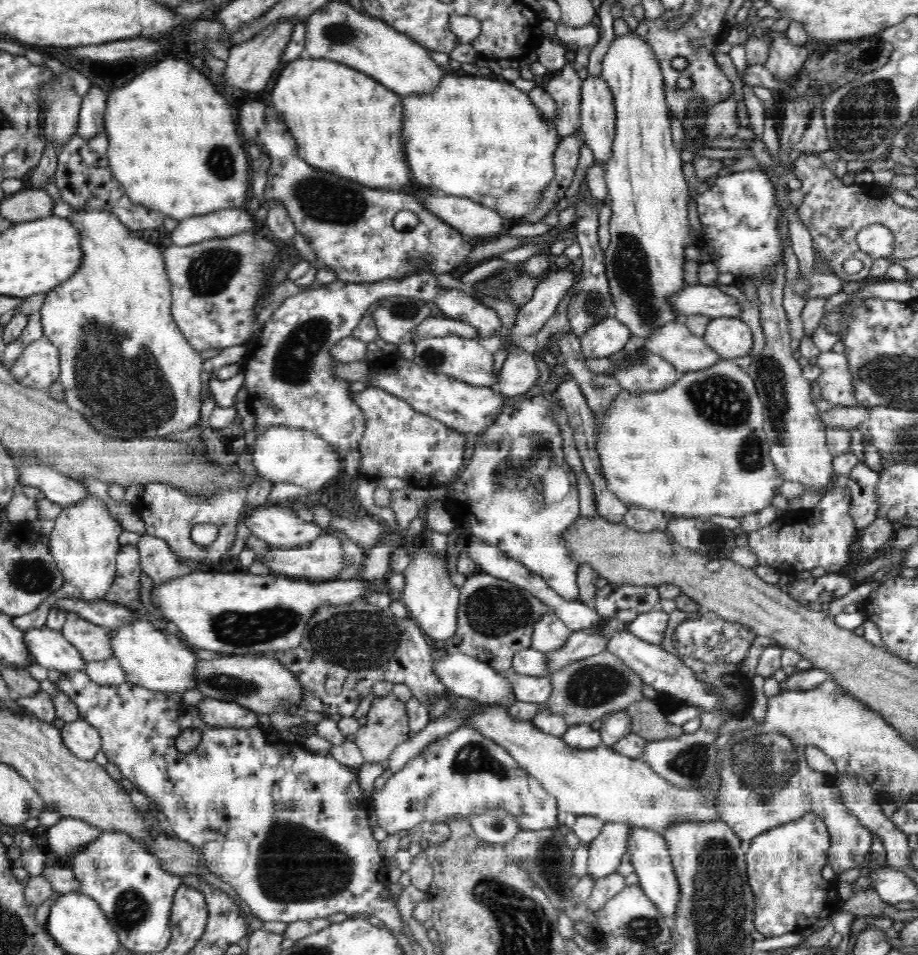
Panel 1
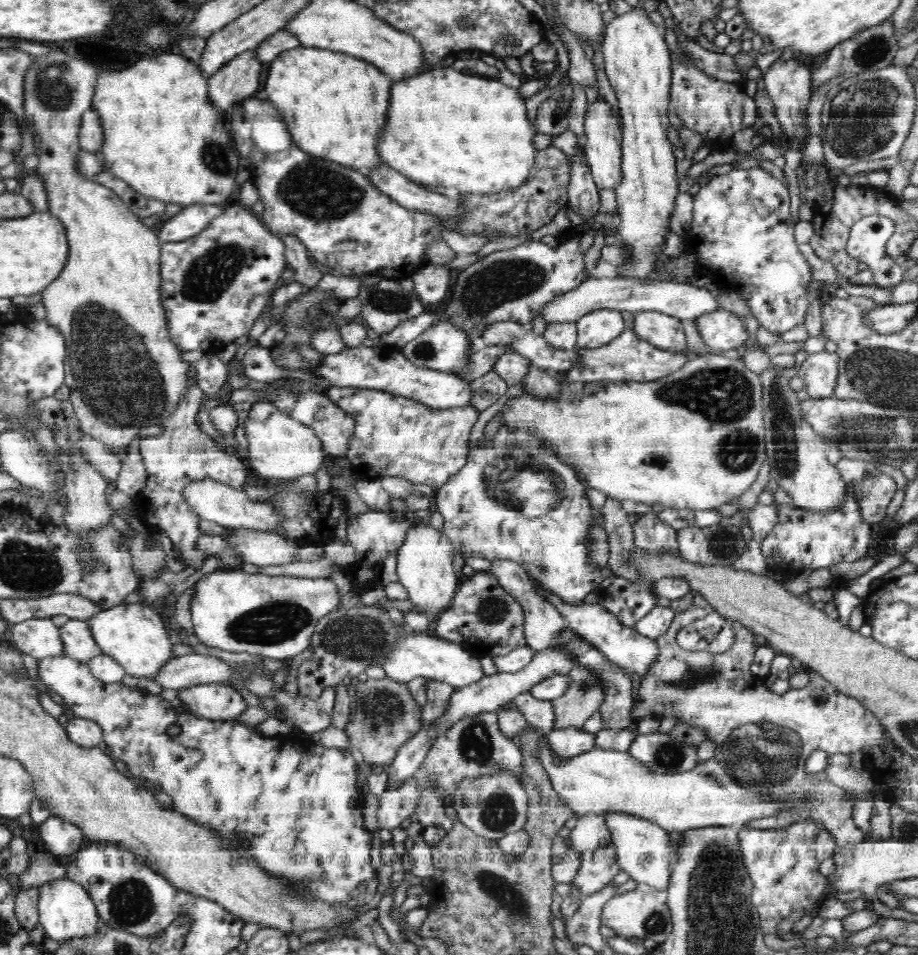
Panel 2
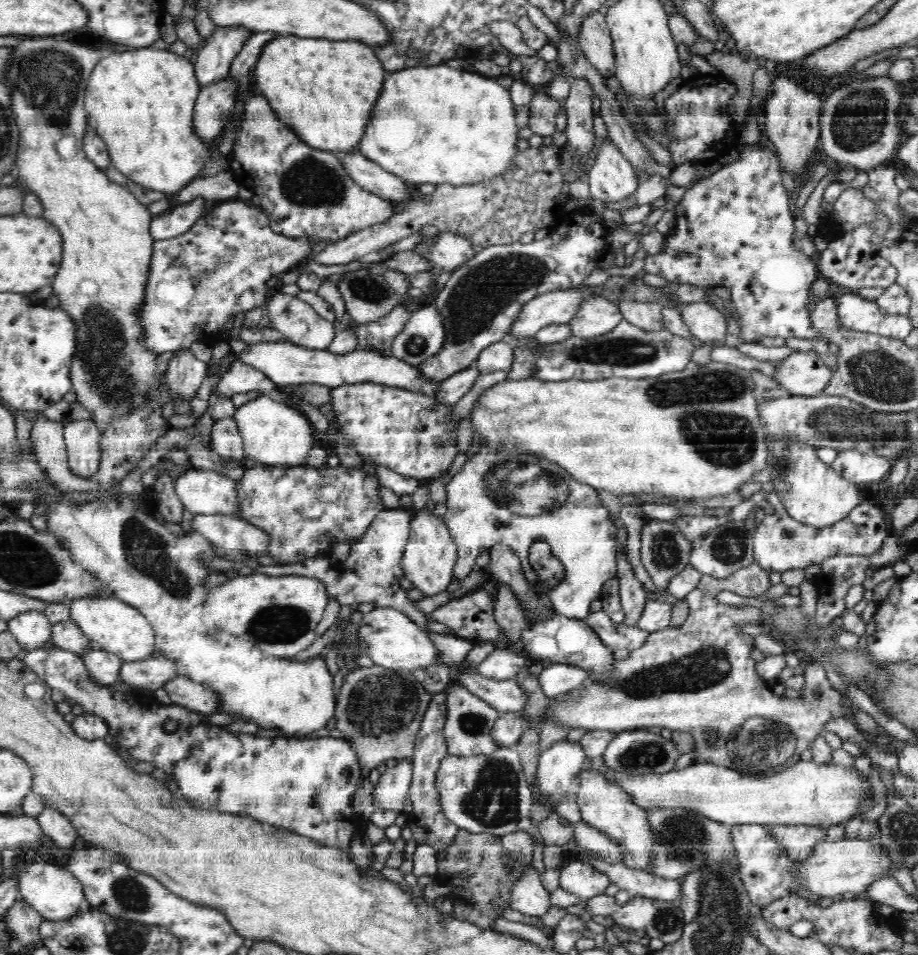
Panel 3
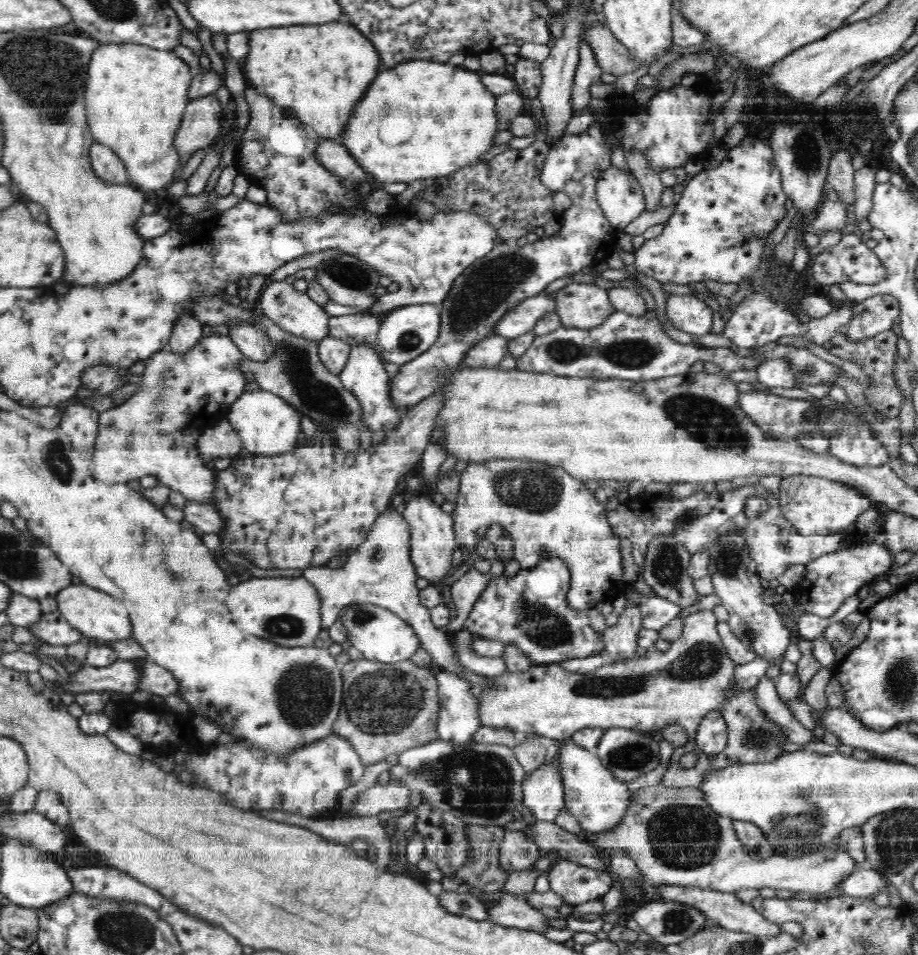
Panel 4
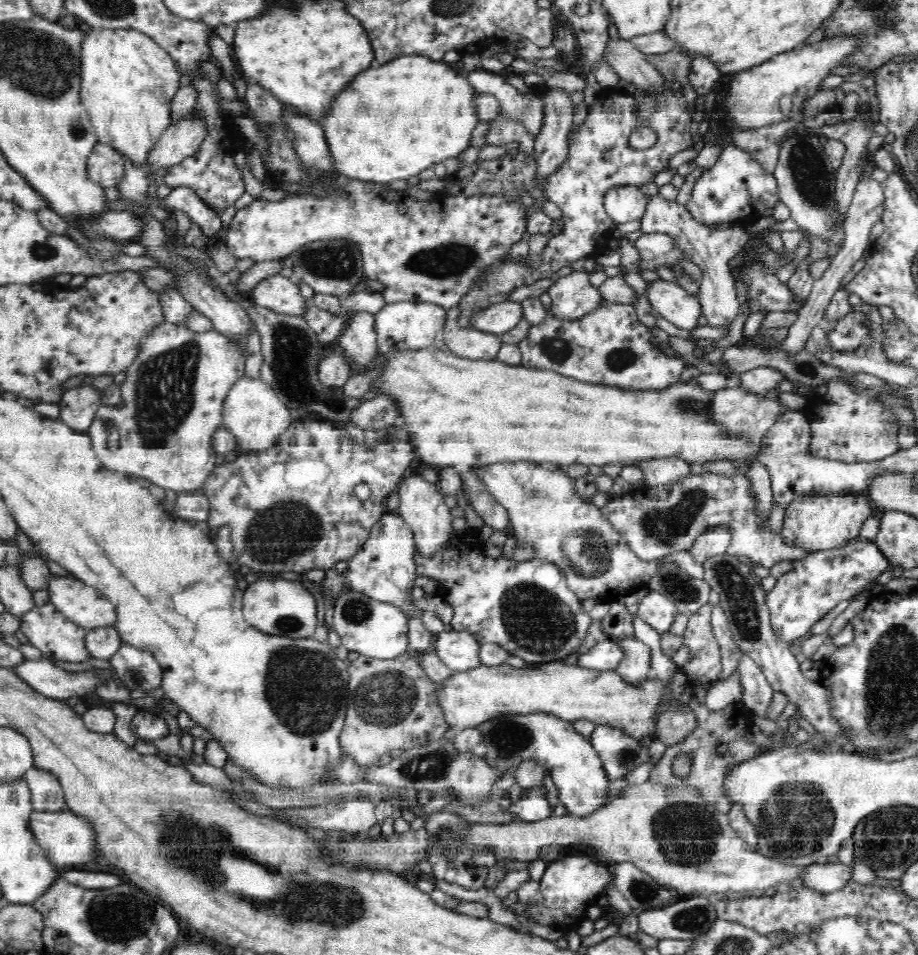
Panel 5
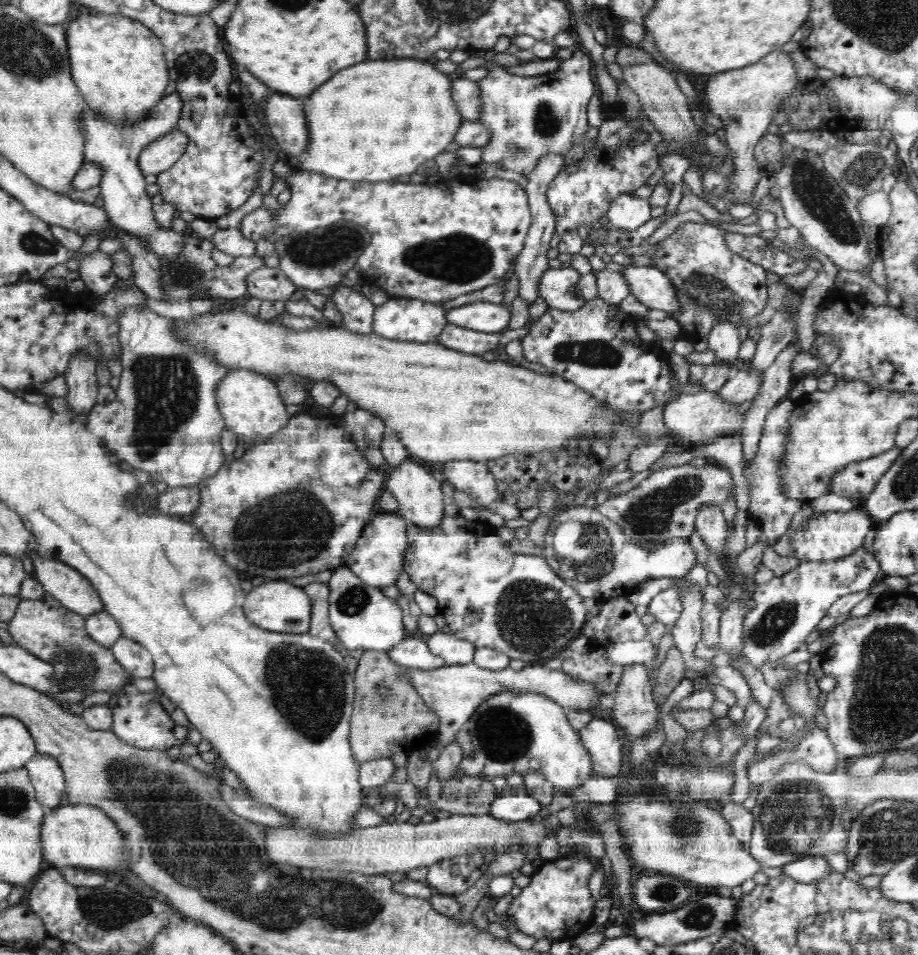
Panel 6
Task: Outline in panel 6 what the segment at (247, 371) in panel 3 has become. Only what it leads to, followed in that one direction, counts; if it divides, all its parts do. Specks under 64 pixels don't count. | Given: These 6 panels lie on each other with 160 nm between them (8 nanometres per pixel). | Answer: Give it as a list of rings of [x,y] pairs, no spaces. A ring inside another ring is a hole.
[[[129,306],[125,309],[119,317],[119,342],[121,345],[121,361],[122,361],[122,375],[120,376],[120,386],[115,390],[114,400],[109,403],[98,402],[91,408],[85,425],[90,429],[90,432],[98,440],[102,448],[108,449],[114,453],[118,460],[134,469],[143,470],[148,472],[149,476],[166,482],[168,487],[180,488],[182,486],[197,485],[202,479],[207,479],[209,476],[215,475],[226,463],[224,450],[220,445],[220,438],[225,426],[224,417],[220,414],[220,409],[216,405],[216,386],[229,374],[229,369],[221,367],[220,364],[214,364],[214,361],[208,358],[208,355],[202,355],[200,352],[194,351],[189,344],[182,344],[177,336],[173,335],[170,329],[173,328],[173,320],[159,316],[154,312],[153,308],[134,309],[134,306]]]

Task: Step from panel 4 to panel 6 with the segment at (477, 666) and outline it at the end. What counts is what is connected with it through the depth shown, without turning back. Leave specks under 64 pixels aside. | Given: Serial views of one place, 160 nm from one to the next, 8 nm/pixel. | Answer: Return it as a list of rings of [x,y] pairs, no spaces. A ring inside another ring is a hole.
[[[443,631],[435,632],[425,638],[430,652],[441,656],[446,665],[473,662],[476,647],[468,641],[452,635],[450,632],[444,633]]]

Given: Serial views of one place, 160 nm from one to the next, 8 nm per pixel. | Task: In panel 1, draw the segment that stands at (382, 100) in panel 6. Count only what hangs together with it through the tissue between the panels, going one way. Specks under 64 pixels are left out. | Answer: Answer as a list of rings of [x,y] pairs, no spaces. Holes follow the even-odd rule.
[[[426,51],[434,63],[444,69],[444,78],[432,92],[401,97],[400,136],[411,176],[424,186],[438,188],[444,195],[470,198],[482,206],[488,206],[509,225],[520,223],[520,218],[538,206],[544,188],[554,178],[554,152],[561,141],[555,125],[542,117],[527,92],[512,83],[484,78],[480,74],[456,75],[449,68],[450,58],[446,52]]]

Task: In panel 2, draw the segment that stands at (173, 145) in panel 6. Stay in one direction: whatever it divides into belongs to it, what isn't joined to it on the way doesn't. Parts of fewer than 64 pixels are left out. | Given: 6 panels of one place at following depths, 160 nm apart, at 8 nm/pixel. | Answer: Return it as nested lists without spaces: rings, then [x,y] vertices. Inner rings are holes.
[[[256,49],[243,52],[208,79],[208,100],[221,112],[221,117],[233,104],[258,95],[263,62],[256,57]]]

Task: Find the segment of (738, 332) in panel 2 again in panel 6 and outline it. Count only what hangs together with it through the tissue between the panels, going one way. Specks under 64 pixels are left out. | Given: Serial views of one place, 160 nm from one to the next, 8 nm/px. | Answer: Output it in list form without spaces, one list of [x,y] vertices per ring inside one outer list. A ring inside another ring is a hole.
[[[626,265],[622,272],[630,292],[648,309],[661,310],[677,318],[681,305],[676,298],[672,281],[660,269],[648,266]]]

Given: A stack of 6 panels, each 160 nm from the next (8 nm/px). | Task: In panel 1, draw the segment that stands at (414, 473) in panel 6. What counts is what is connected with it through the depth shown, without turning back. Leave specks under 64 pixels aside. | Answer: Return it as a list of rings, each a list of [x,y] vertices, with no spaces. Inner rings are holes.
[[[416,552],[416,558],[412,560],[410,568],[404,576],[406,587],[402,592],[401,600],[408,610],[409,618],[414,619],[428,638],[435,640],[440,646],[448,638],[456,634],[457,610],[459,607],[460,590],[448,580],[446,564],[440,556],[434,556],[430,552]]]

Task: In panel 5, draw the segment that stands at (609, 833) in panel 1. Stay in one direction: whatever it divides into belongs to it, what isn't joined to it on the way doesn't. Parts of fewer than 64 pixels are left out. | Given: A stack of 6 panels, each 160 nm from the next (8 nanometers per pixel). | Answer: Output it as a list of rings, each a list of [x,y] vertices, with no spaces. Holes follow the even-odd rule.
[[[568,856],[564,860],[558,860],[558,862],[550,862],[547,865],[544,876],[540,880],[540,898],[544,899],[544,906],[536,906],[536,908],[528,908],[527,914],[530,914],[536,922],[544,926],[556,926],[556,922],[560,924],[568,924],[568,926],[574,926],[576,922],[584,920],[584,912],[586,912],[586,900],[601,894],[608,886],[611,877],[611,868],[608,863],[605,862],[592,862],[588,856]]]

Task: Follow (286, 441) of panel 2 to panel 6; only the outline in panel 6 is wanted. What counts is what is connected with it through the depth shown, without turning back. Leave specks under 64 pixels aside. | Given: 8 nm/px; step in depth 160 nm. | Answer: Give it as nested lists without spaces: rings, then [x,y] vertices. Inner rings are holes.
[[[248,370],[230,371],[216,386],[216,405],[224,417],[224,428],[235,432],[248,445],[266,443],[291,418],[274,381]]]

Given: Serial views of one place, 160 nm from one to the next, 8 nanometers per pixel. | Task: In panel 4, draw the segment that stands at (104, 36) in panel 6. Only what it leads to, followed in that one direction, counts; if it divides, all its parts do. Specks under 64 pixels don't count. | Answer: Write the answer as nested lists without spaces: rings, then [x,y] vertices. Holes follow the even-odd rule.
[[[136,42],[99,44],[88,66],[84,104],[87,123],[93,140],[109,146],[124,163],[129,180],[137,188],[157,190],[174,181],[176,170],[184,160],[173,146],[173,137],[180,126],[188,100],[188,88],[193,79],[190,66],[172,51],[161,51]]]

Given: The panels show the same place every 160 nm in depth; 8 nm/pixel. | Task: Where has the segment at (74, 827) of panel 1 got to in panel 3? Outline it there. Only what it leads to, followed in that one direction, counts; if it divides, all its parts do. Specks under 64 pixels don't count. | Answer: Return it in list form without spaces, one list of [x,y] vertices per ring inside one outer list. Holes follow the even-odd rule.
[[[46,808],[38,817],[38,825],[60,850],[73,849],[77,831],[60,811]]]

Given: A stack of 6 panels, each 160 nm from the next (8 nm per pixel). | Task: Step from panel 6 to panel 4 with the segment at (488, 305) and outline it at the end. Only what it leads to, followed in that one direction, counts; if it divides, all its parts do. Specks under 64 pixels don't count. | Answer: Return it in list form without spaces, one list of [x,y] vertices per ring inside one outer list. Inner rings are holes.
[[[544,292],[525,299],[516,309],[505,314],[497,322],[494,332],[508,340],[516,339],[519,335],[534,331],[542,318],[556,313],[556,302],[550,294]]]

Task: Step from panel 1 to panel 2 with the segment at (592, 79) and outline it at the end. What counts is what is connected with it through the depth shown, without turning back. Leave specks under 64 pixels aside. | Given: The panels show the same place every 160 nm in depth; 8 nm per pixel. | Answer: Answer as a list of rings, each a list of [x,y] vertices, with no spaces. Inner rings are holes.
[[[598,98],[588,105],[584,118],[584,157],[590,167],[592,178],[598,190],[602,188],[613,188],[619,185],[622,178],[622,133],[621,127],[614,115],[612,106],[605,99]]]

